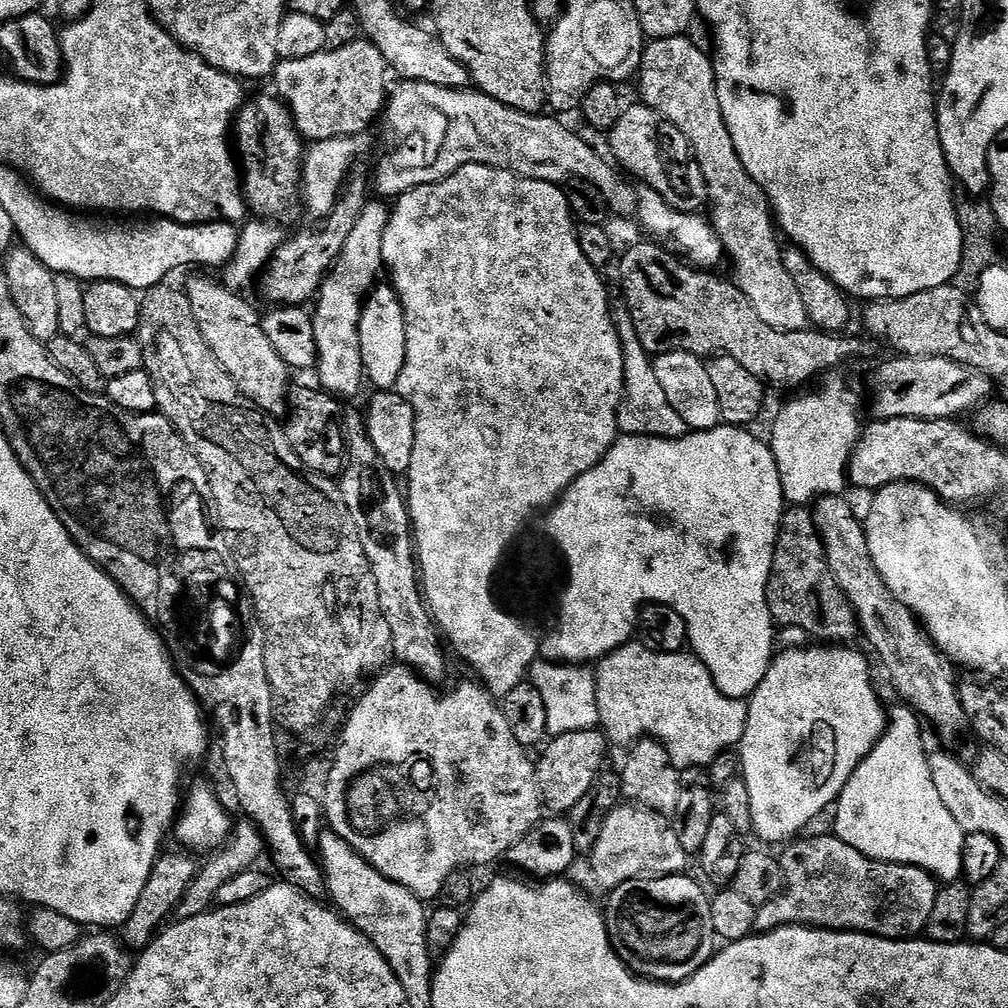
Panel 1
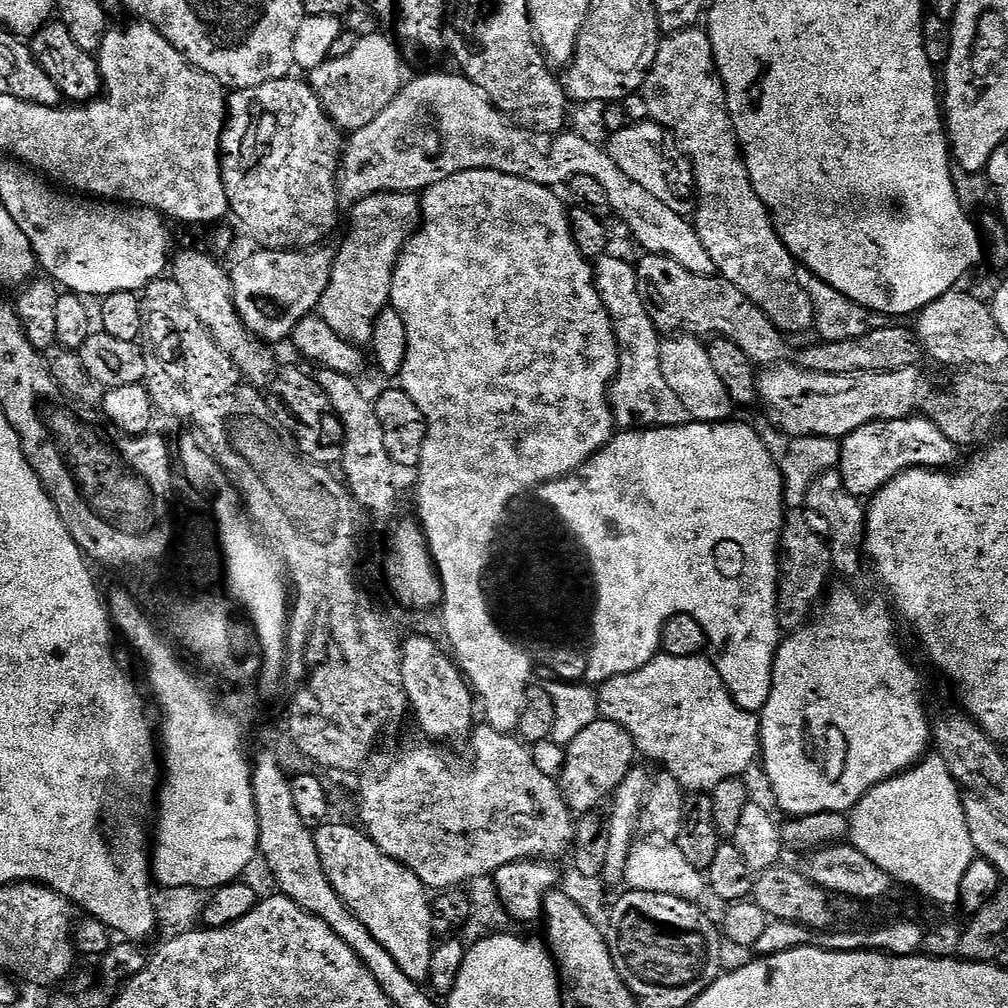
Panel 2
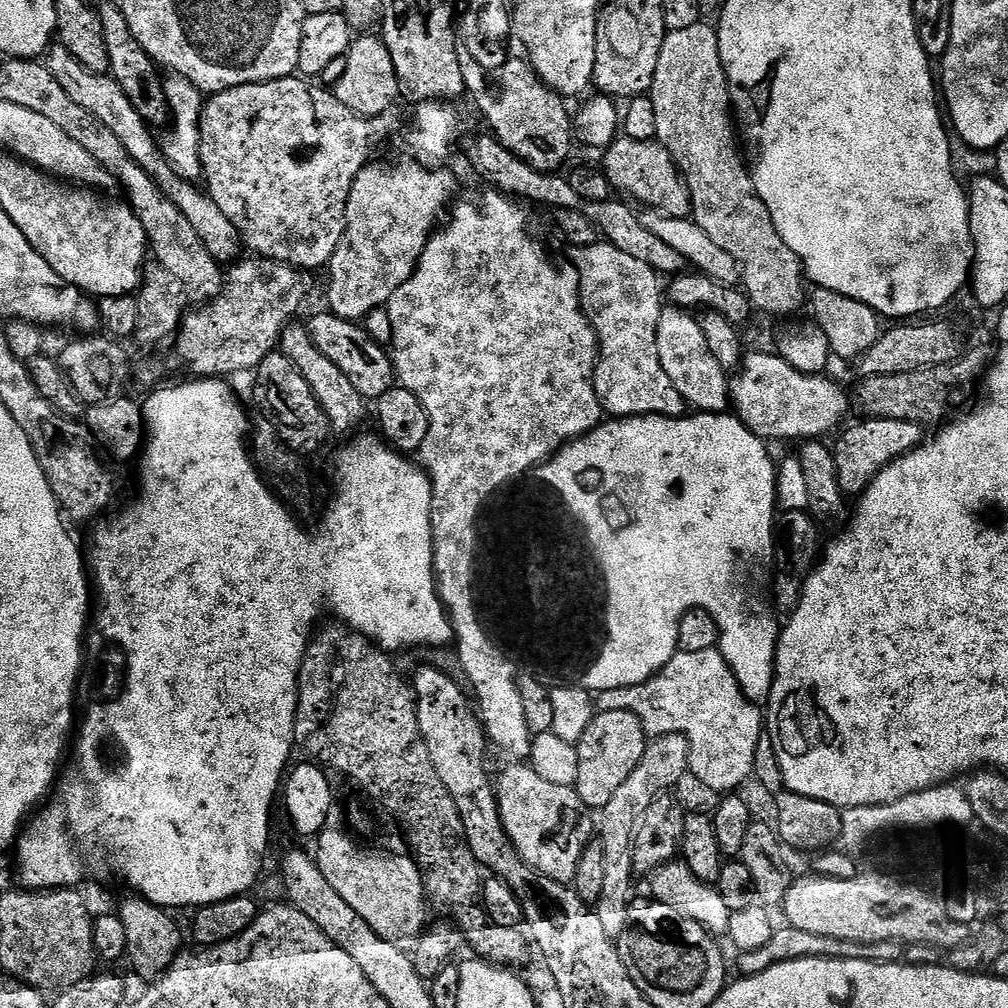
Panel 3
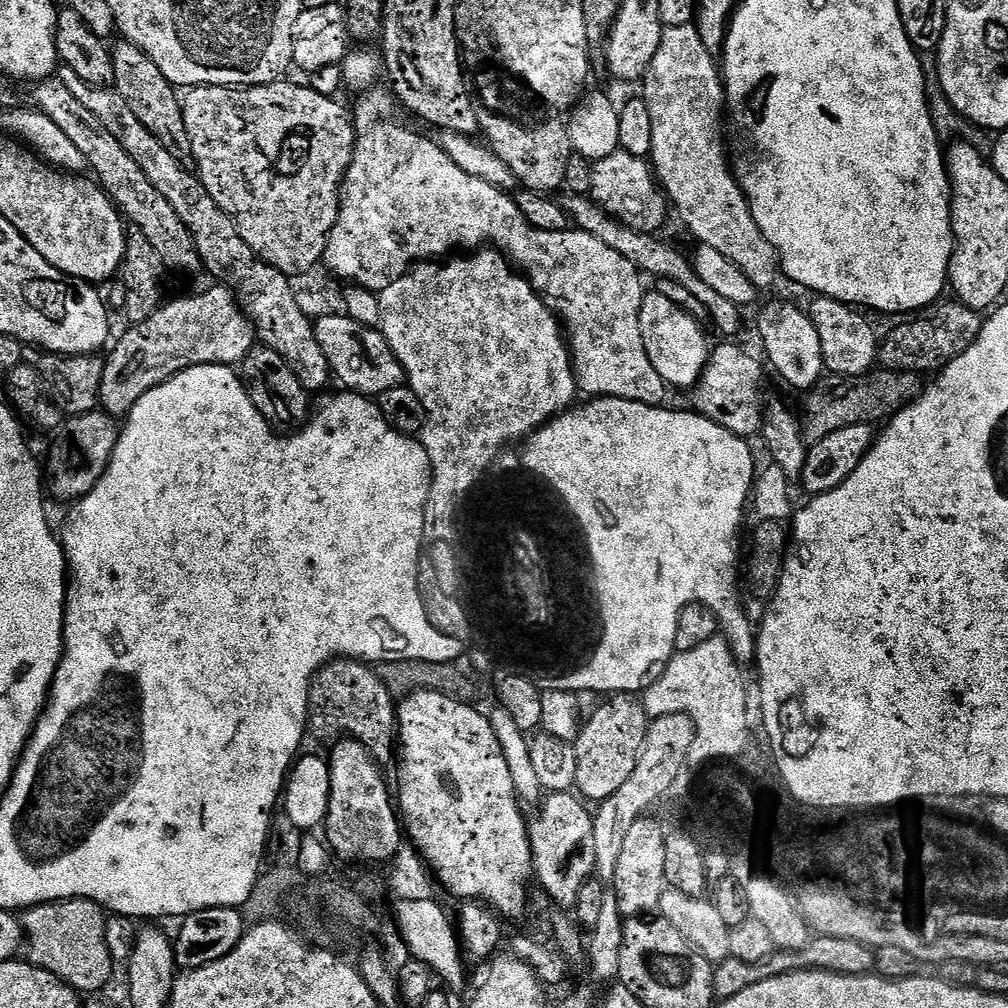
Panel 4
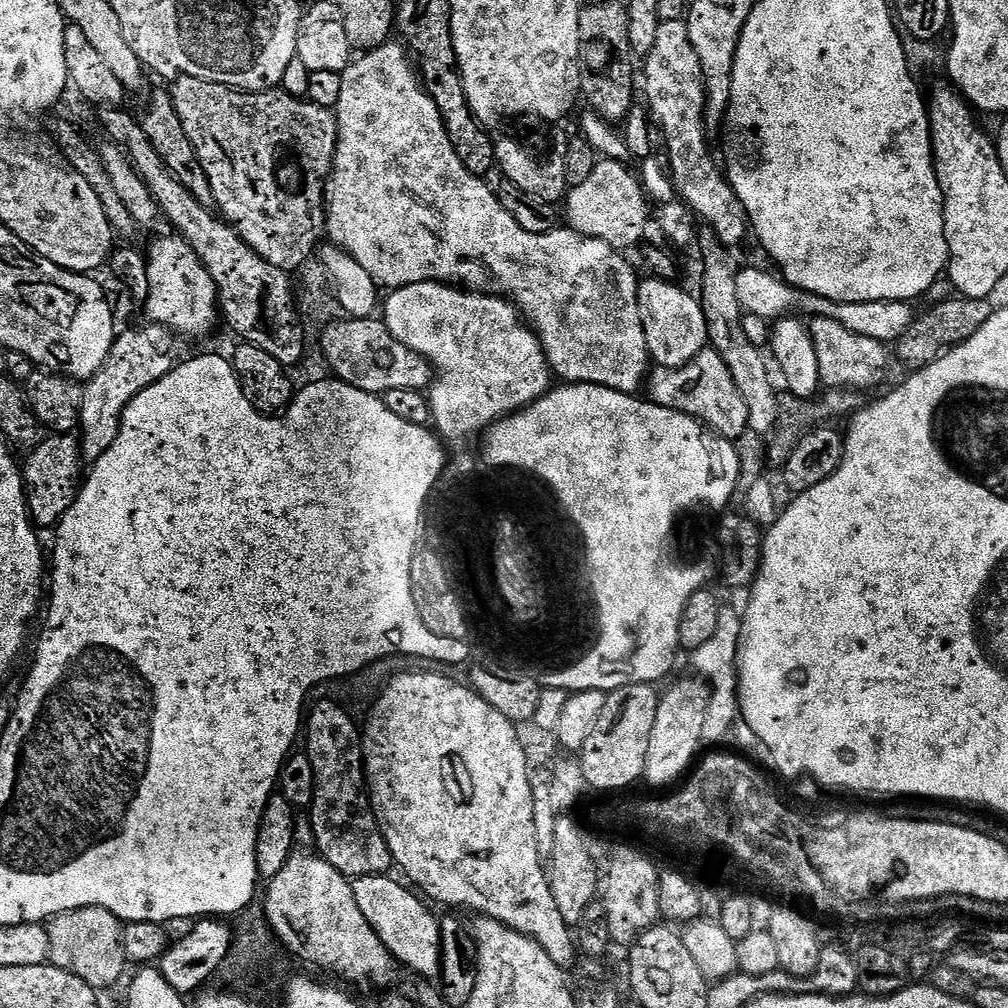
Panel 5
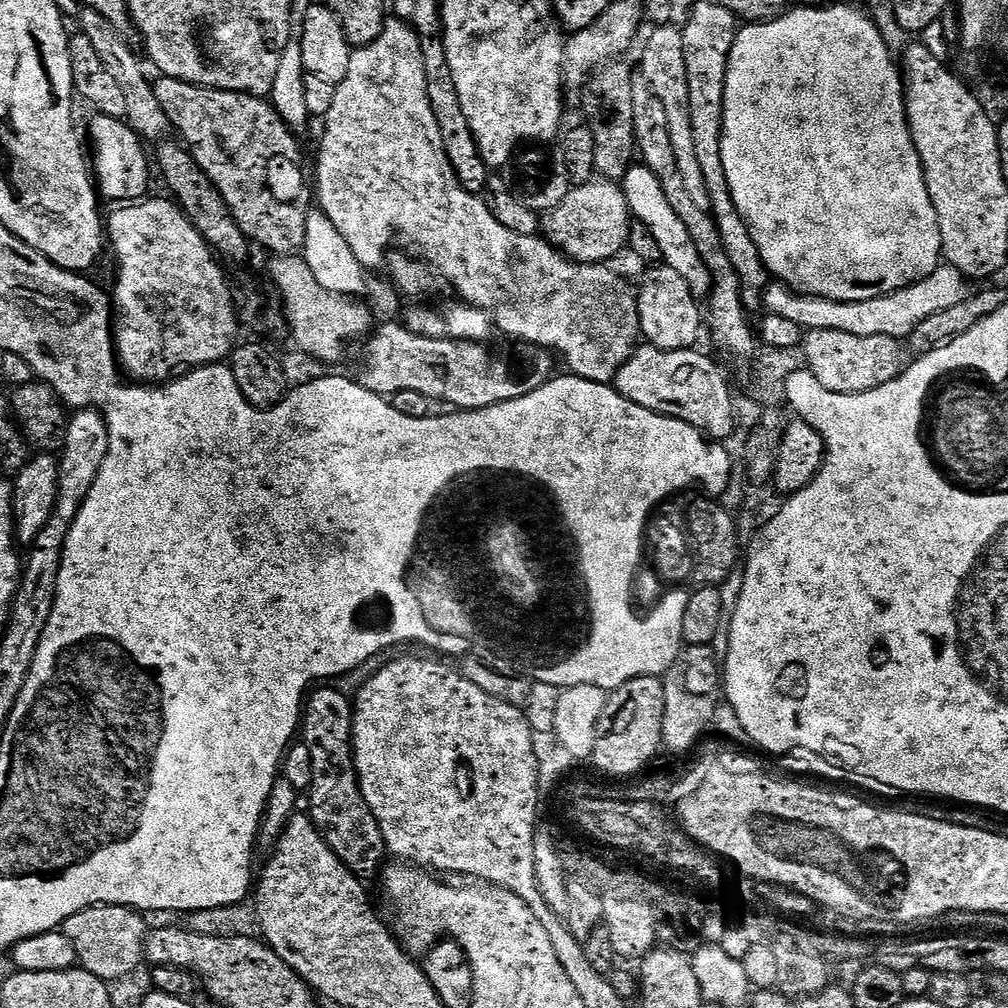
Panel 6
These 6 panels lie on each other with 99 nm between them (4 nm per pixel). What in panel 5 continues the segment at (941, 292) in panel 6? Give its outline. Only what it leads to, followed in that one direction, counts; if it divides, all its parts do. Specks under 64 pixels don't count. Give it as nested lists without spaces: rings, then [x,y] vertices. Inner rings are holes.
[[[748,266],[741,267],[738,274],[738,300],[747,315],[757,316],[769,322],[783,320],[793,314],[799,314],[804,318],[825,316],[846,326],[846,330],[854,330],[854,334],[862,334],[862,338],[874,338],[889,346],[899,342],[902,334],[906,334],[906,330],[910,330],[912,325],[913,305],[907,300],[834,302],[830,298],[822,298],[818,294],[810,294],[802,291],[801,288],[795,288],[775,271],[772,272],[763,272],[760,268],[748,268]]]

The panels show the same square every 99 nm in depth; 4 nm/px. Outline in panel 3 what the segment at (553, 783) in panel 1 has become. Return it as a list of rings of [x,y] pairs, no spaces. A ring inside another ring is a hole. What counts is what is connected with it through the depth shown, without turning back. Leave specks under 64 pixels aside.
[[[626,710],[597,711],[575,747],[578,758],[576,792],[589,810],[603,810],[618,786],[622,786],[622,782],[626,782],[629,774],[640,765],[646,747],[646,733],[640,719]]]

